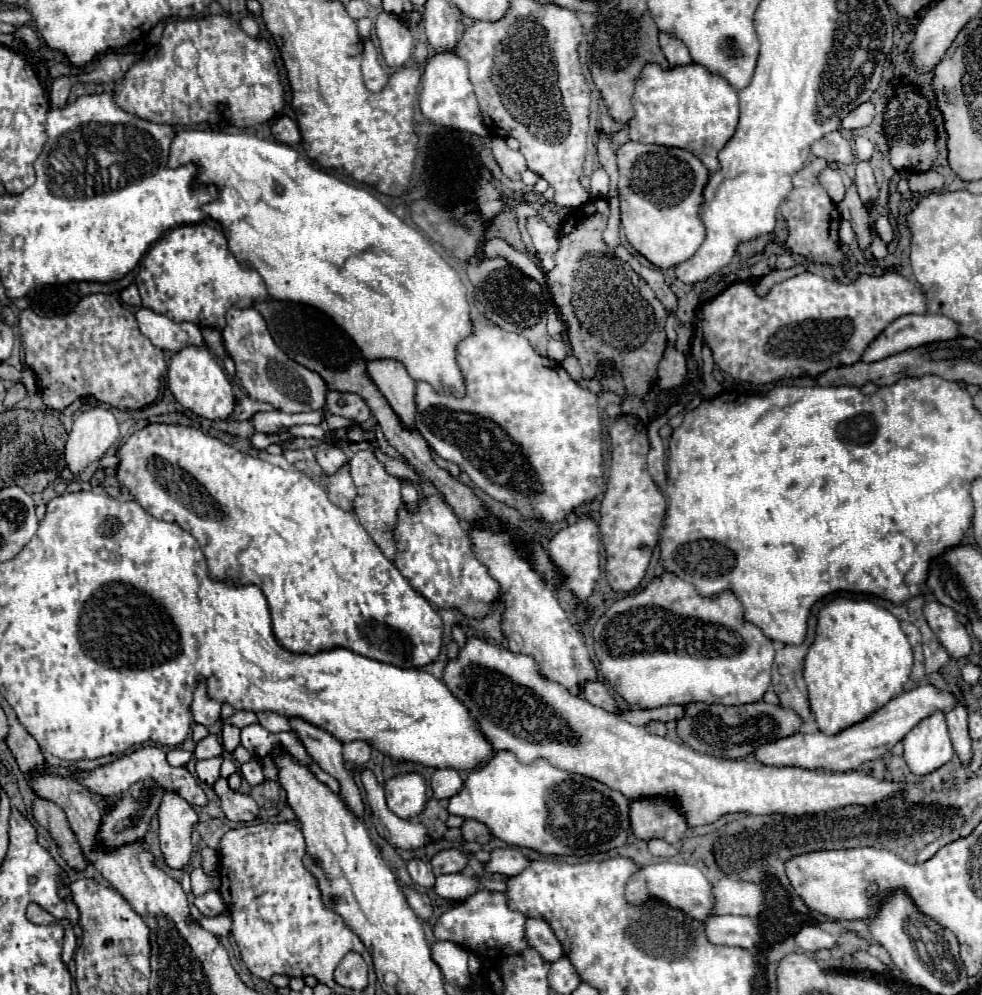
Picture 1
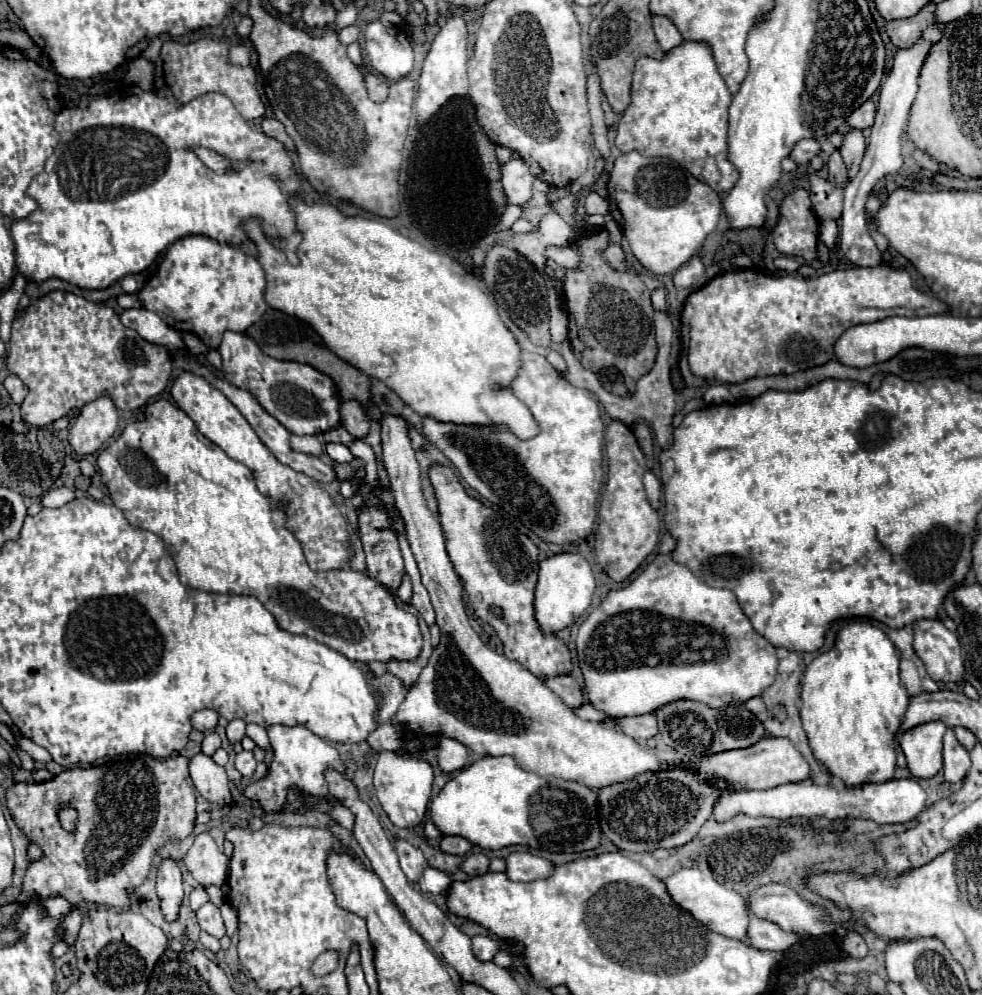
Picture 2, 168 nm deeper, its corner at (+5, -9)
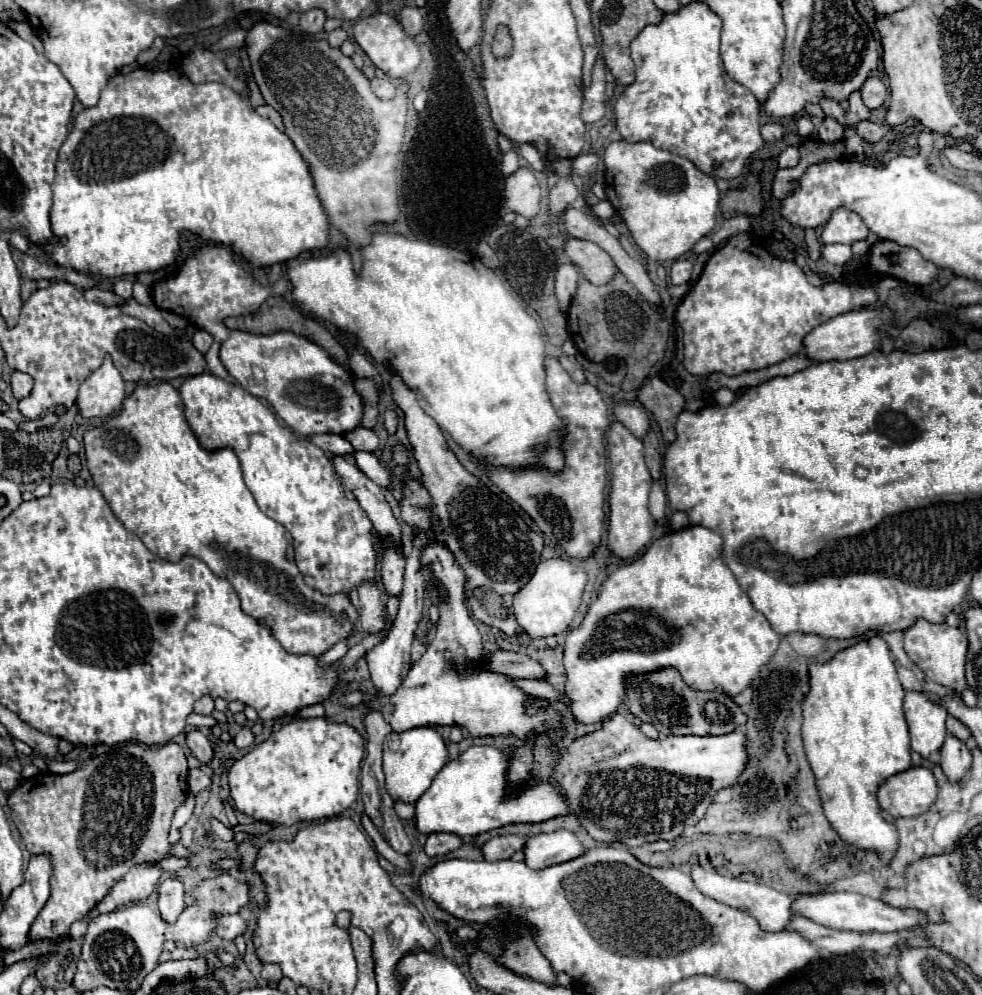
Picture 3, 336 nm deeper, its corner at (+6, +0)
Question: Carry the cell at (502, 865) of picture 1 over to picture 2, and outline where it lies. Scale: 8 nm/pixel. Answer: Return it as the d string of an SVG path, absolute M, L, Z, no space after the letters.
M529 851L511 853L507 859L507 875L513 881L535 881L545 879L555 871L555 865L539 855L533 855Z

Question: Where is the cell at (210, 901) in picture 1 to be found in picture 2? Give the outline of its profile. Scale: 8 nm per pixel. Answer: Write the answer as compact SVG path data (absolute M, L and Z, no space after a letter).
M205 903L199 907L197 911L197 919L199 919L199 925L203 931L207 931L209 935L221 939L225 935L225 925L223 925L223 919L221 919L221 911L217 905L213 903Z

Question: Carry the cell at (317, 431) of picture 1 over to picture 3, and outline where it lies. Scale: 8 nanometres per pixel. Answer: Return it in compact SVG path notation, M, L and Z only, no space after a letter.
M354 450L352 456L354 456L358 468L360 468L370 480L374 480L378 486L390 488L390 476L388 476L388 472L380 466L380 462L378 462L378 458L376 458L374 454L364 452L364 450Z

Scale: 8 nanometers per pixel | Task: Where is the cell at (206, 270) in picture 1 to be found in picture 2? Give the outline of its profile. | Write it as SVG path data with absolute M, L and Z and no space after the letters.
M187 235L177 239L165 259L161 261L157 273L147 281L147 285L137 293L145 309L157 313L167 325L181 333L195 333L207 347L217 349L225 331L243 333L251 327L267 309L265 303L265 273L259 261L251 255L245 255L239 247L219 243L203 235Z

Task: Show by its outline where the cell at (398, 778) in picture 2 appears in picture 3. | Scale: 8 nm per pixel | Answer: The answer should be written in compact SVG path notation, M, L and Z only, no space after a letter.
M412 728L402 734L390 732L384 744L384 776L386 776L386 792L394 798L394 802L416 804L418 798L430 788L434 776L446 764L446 742L434 728Z

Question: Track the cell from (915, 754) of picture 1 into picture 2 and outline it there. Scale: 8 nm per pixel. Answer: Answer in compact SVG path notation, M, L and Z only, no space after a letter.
M929 721L929 723L923 723L923 725L917 725L915 729L907 729L903 733L897 735L897 741L907 757L907 765L909 765L909 771L919 777L919 779L929 779L929 777L935 777L941 767L943 767L943 755L941 755L941 749L943 749L943 735L947 731L947 725L943 725L943 721Z

